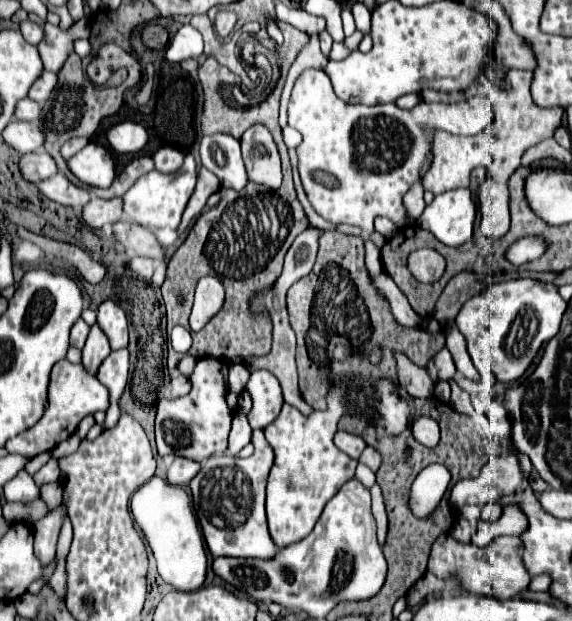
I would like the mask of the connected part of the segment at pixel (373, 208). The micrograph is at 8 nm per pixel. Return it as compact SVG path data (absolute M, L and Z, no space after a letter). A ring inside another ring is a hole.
M303 70L295 80L289 98L289 126L299 130L303 140L297 146L299 176L313 210L331 224L349 224L373 234L373 220L387 216L397 226L405 222L403 194L413 186L419 166L423 164L433 130L447 130L459 136L475 136L493 122L493 104L487 96L471 96L467 100L445 104L419 102L411 112L399 110L395 104L351 106L339 100L323 70ZM313 170L325 170L339 178L339 188L325 188L311 178Z

